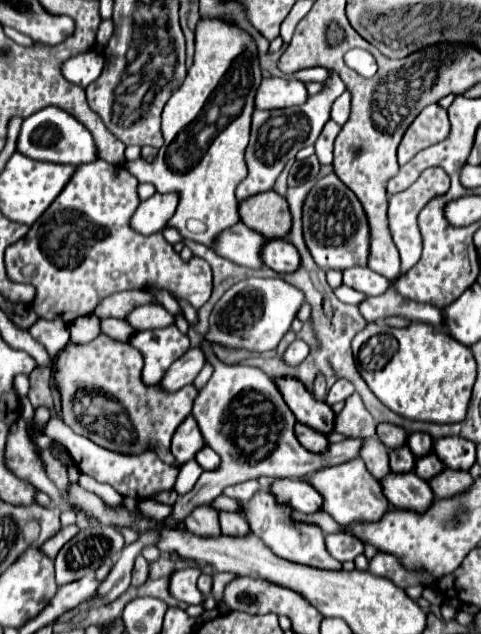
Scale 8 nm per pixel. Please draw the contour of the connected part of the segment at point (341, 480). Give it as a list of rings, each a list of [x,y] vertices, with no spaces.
[[[361,458],[349,460],[347,464],[323,468],[319,472],[311,474],[309,482],[323,496],[323,510],[327,514],[331,514],[333,520],[341,526],[351,524],[351,522],[377,522],[379,516],[383,516],[383,512],[387,512],[387,508],[391,508],[381,492],[379,480],[375,480],[367,472]]]

